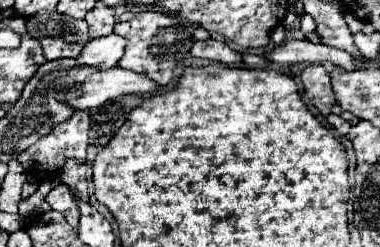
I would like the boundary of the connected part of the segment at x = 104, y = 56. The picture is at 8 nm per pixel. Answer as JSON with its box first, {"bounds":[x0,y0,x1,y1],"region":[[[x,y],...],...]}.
{"bounds":[78,34,126,70],"region":[[[116,34],[90,40],[88,46],[84,46],[84,50],[78,58],[78,64],[80,66],[94,66],[100,70],[114,68],[118,64],[118,60],[122,58],[124,48],[126,48],[126,40]]]}

